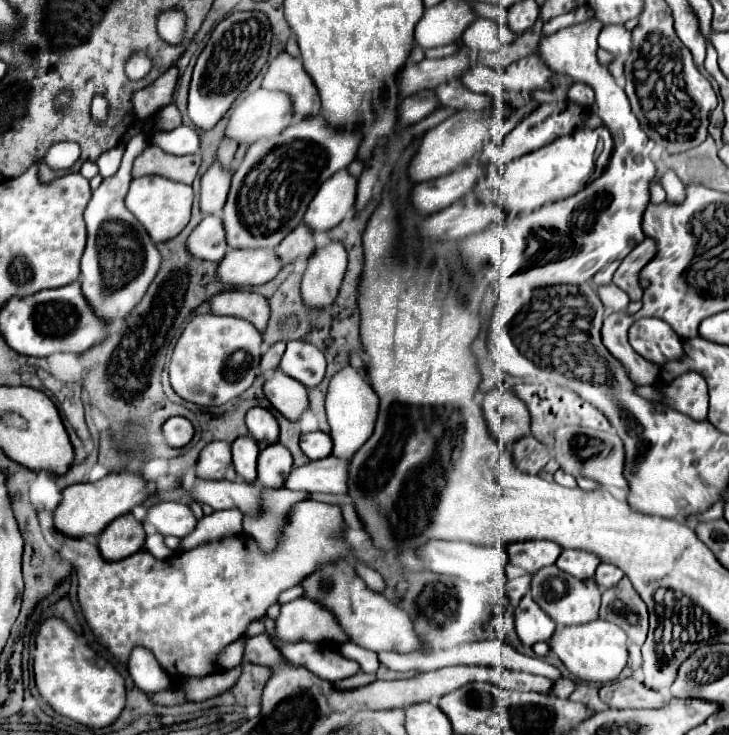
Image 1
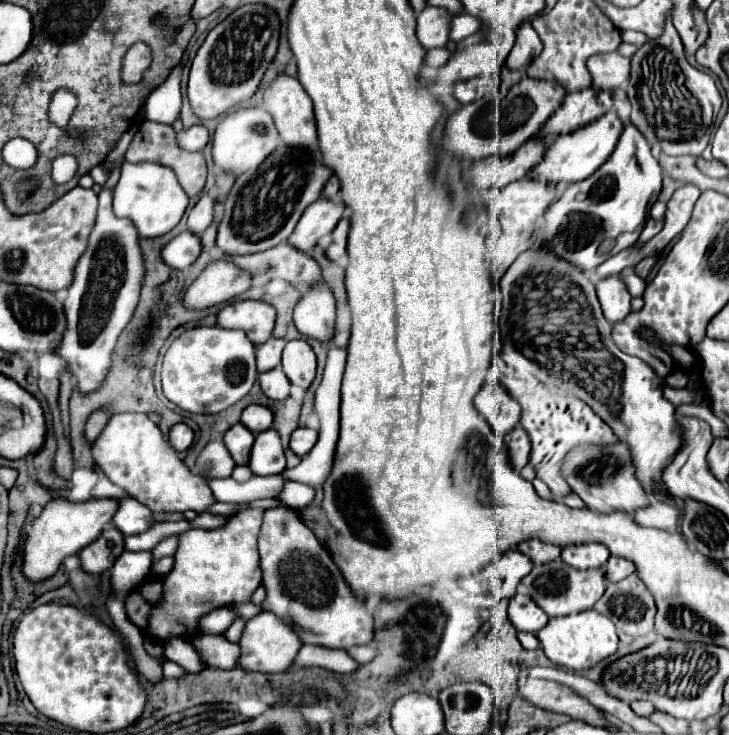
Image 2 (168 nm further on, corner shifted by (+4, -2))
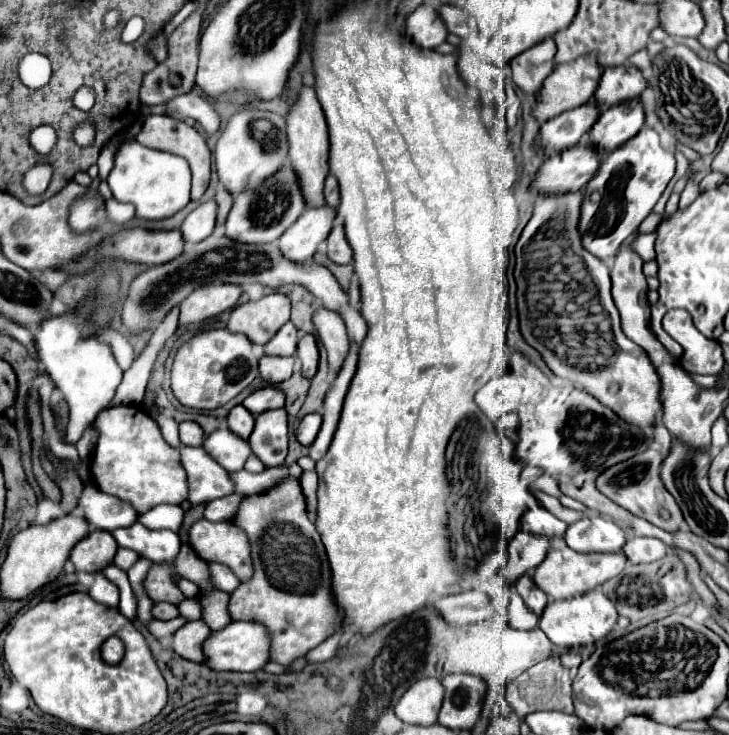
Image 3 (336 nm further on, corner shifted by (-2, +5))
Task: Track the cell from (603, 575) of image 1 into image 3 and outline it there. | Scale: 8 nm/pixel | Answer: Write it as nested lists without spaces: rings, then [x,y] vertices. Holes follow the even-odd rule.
[[[632,538],[626,542],[624,552],[632,564],[648,564],[666,556],[666,544],[656,538]]]

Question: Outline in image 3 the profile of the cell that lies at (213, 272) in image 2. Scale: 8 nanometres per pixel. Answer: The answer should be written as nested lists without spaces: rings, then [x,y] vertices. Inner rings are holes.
[[[214,284],[214,286],[202,286],[194,290],[180,304],[178,326],[196,324],[224,310],[230,310],[238,302],[240,294],[242,294],[242,288],[234,284]]]

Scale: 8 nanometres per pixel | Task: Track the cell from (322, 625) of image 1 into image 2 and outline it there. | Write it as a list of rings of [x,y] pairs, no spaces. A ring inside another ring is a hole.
[[[262,611],[260,615],[248,619],[240,639],[240,647],[242,647],[242,657],[240,657],[242,669],[262,671],[262,673],[280,673],[292,665],[294,655],[298,655],[298,649],[302,647],[302,641],[298,641],[298,633],[294,633],[292,625],[288,623],[282,625],[282,621],[274,617],[274,613]]]

